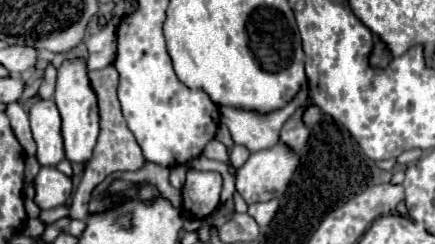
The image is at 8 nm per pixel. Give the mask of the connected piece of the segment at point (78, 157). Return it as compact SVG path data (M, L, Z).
M76 58L76 60L64 60L60 64L54 102L62 116L62 138L64 138L66 158L70 162L88 162L92 156L96 138L98 138L100 116L98 116L96 92L90 86L90 78L88 78L88 70L86 70L86 60Z

